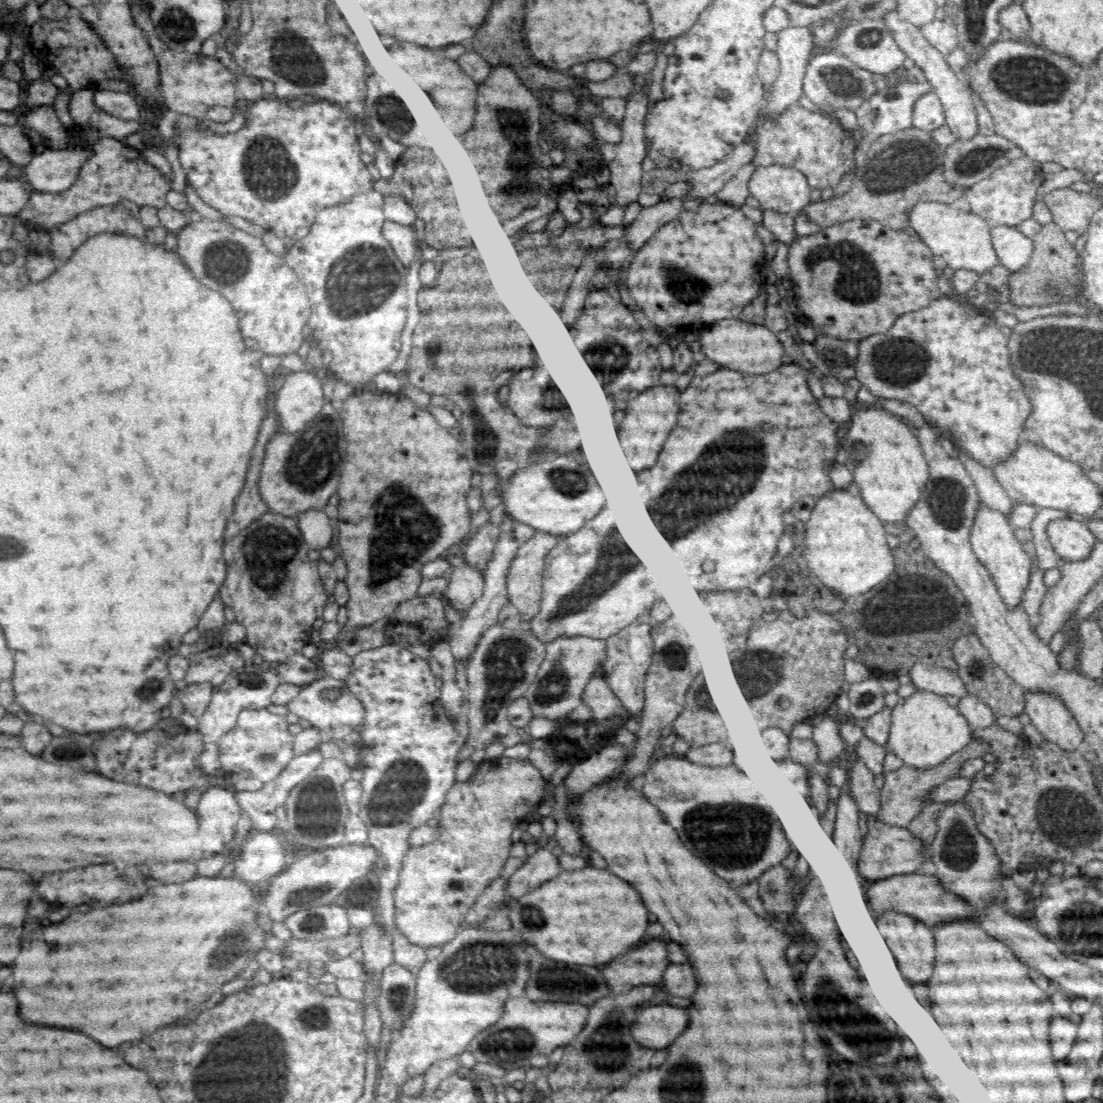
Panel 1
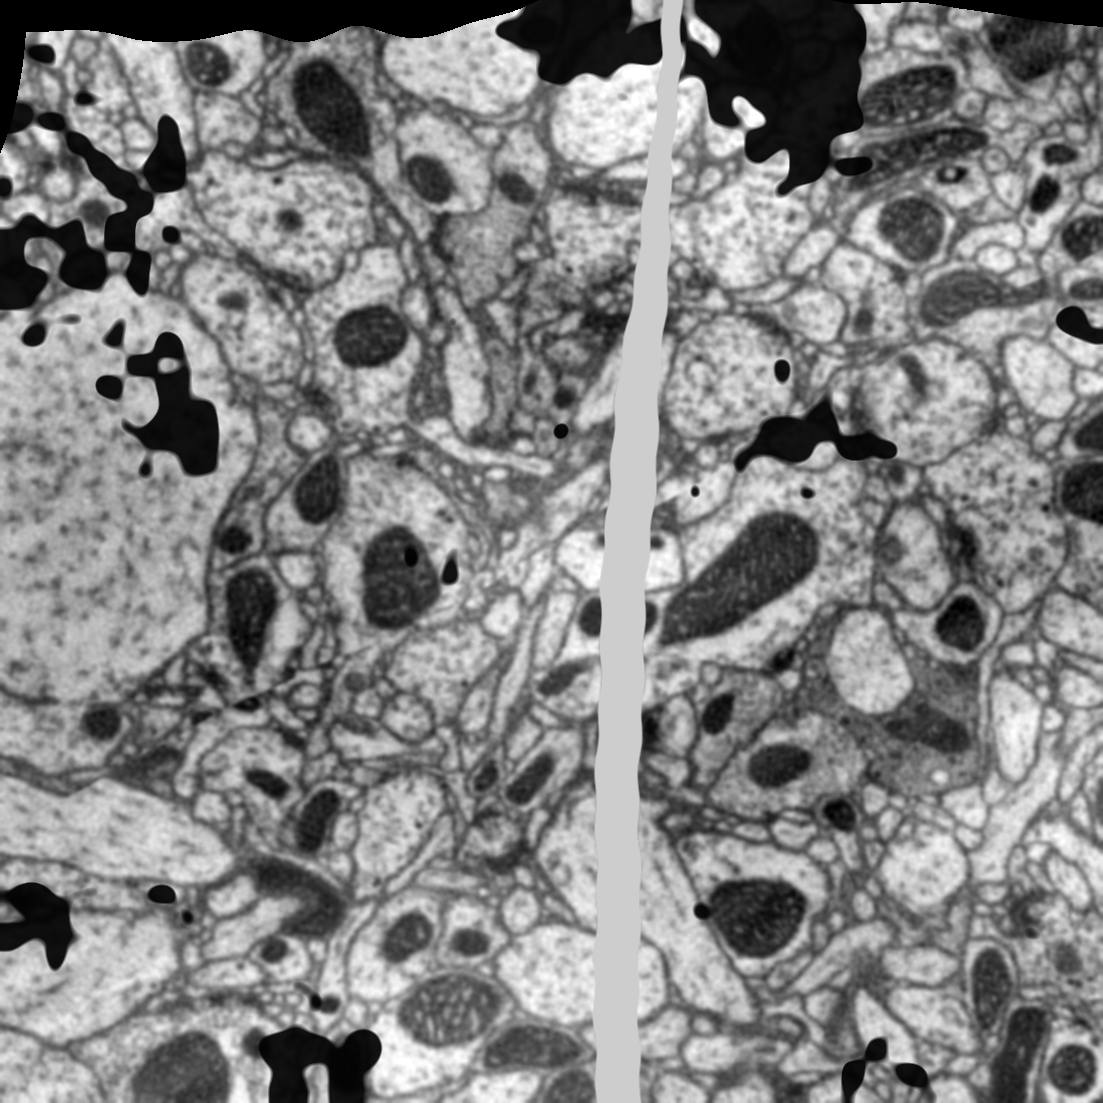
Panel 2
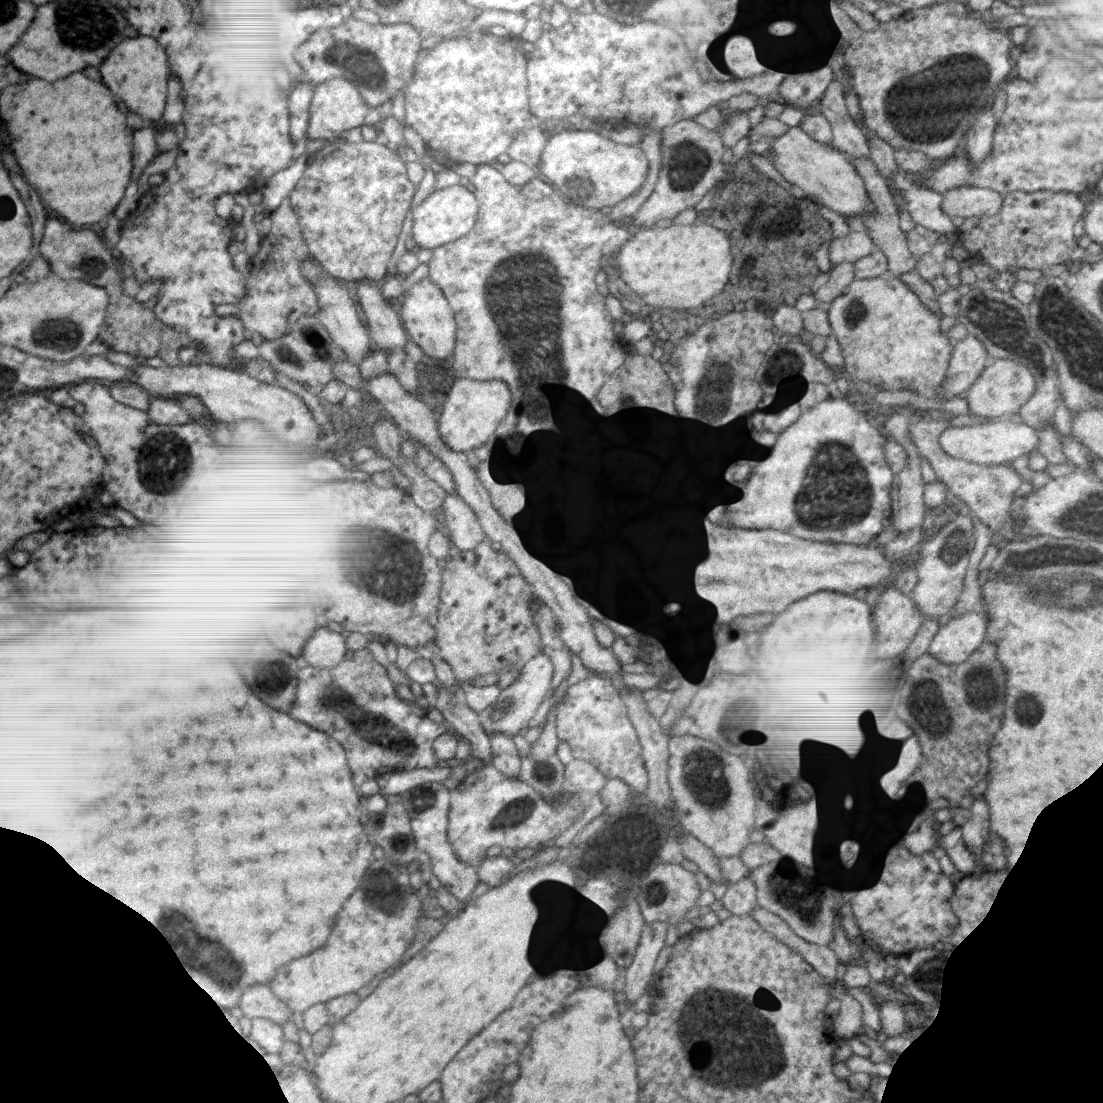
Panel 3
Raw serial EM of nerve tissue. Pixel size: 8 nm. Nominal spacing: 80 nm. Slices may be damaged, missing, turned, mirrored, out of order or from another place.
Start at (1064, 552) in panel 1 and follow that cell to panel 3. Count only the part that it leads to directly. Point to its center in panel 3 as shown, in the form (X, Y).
(807, 82)

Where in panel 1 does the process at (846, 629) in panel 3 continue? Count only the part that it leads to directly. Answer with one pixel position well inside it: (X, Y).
(587, 917)

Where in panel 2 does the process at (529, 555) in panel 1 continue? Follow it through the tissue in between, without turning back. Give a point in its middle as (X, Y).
(549, 637)

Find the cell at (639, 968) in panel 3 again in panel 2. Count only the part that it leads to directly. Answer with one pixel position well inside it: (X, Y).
(241, 973)

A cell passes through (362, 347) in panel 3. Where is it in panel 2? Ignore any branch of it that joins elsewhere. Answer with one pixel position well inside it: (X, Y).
(601, 404)

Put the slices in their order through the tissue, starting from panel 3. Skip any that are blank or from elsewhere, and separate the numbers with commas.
3, 2, 1

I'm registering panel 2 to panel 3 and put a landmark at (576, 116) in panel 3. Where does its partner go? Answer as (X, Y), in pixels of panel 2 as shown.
(958, 511)

